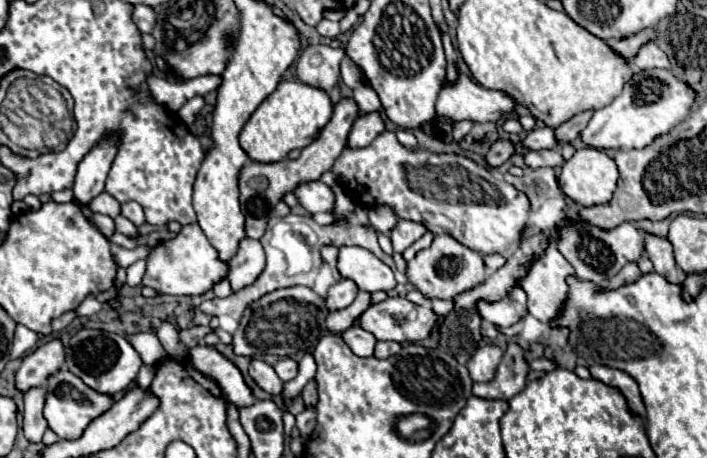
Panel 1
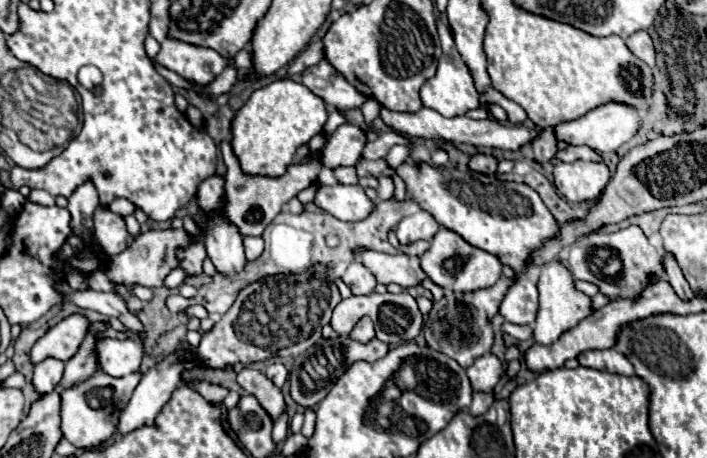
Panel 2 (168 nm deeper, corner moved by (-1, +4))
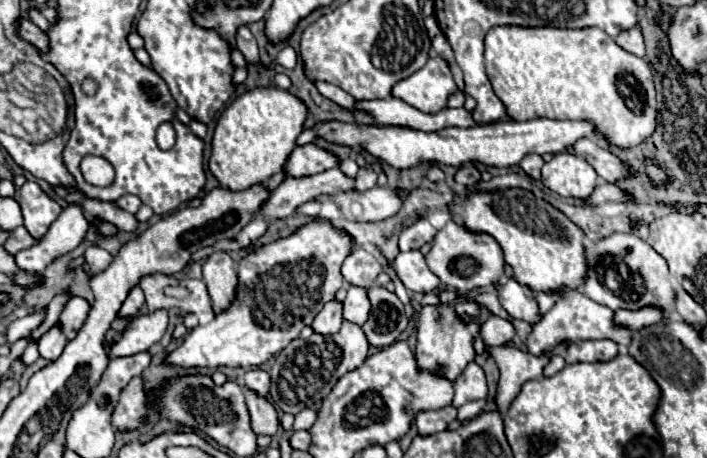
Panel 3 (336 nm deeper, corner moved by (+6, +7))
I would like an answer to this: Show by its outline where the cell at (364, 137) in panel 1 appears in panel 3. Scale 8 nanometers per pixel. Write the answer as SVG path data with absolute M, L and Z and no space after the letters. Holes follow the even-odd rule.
M305 144L291 152L285 168L289 176L311 176L335 166L339 166L339 158L333 152L319 148L317 144Z

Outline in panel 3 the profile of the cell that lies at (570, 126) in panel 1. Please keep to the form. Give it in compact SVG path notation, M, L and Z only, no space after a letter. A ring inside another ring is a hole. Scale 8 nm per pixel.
M529 154L529 156L525 156L523 160L521 160L521 168L533 178L533 180L539 180L541 178L541 168L543 168L543 158L539 156L539 154Z

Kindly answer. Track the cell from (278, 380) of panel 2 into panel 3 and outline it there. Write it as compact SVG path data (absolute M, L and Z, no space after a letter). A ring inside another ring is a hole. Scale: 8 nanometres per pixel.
M255 368L255 370L249 370L245 374L245 386L255 390L257 394L261 396L267 396L269 394L269 388L271 388L271 376L267 370L263 368Z

